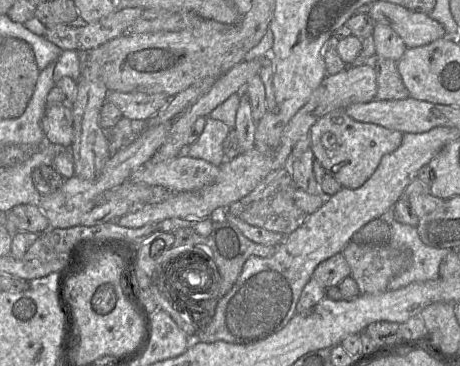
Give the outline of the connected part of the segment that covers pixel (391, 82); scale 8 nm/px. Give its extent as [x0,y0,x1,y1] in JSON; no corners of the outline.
[371,57,409,100]

